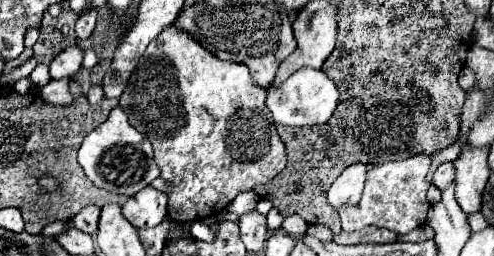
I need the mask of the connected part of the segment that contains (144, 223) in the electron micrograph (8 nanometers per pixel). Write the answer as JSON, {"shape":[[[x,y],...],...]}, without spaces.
{"shape":[[[145,187],[123,205],[123,215],[137,229],[155,227],[167,215],[167,195],[153,187]]]}

